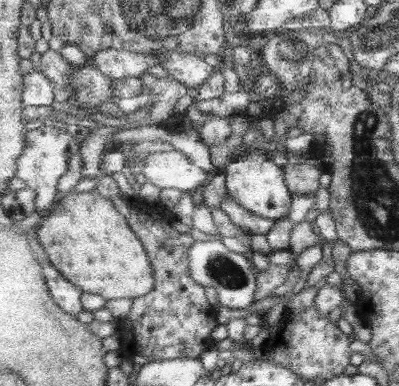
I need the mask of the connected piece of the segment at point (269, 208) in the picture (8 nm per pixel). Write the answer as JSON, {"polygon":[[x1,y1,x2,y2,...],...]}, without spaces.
{"polygon":[[268,151,246,152,226,165,223,173,227,177,230,196,236,199,241,207,273,220,285,218,291,212,294,193,289,190,289,184,286,183,285,168,273,163,269,158]]}

